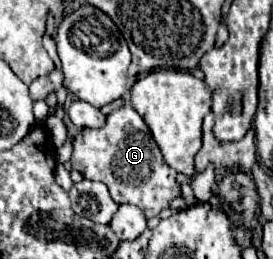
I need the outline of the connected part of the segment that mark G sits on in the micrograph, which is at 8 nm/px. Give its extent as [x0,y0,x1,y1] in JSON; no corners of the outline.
[72,103,180,217]

